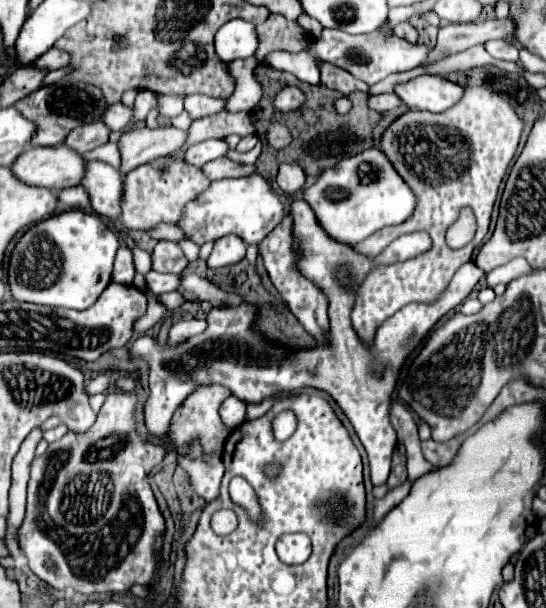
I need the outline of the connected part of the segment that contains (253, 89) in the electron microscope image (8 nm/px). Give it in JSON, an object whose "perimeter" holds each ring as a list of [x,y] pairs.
{"perimeter":[[[254,57],[244,58],[244,60],[234,60],[230,62],[230,72],[234,72],[236,78],[236,90],[226,102],[226,110],[238,112],[253,109],[263,96],[263,89],[255,76],[255,68],[259,65]]]}

